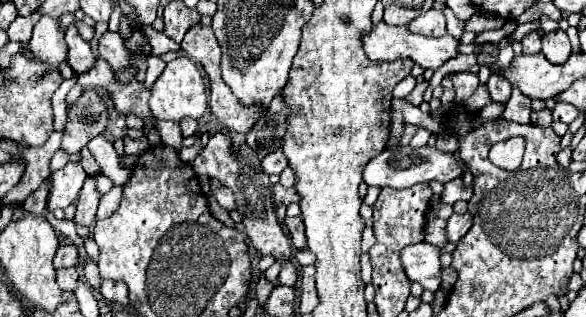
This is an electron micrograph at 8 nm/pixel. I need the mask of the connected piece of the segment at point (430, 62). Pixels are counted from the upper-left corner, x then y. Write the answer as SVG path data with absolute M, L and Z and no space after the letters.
M385 22L373 26L369 32L363 34L363 48L365 54L369 56L369 60L399 60L399 58L411 58L415 64L429 68L429 70L437 70L439 66L443 66L447 60L457 56L457 46L459 42L455 38L451 38L449 34L441 36L441 38L427 38L427 36L417 36L413 32L409 32L407 26L389 26Z

